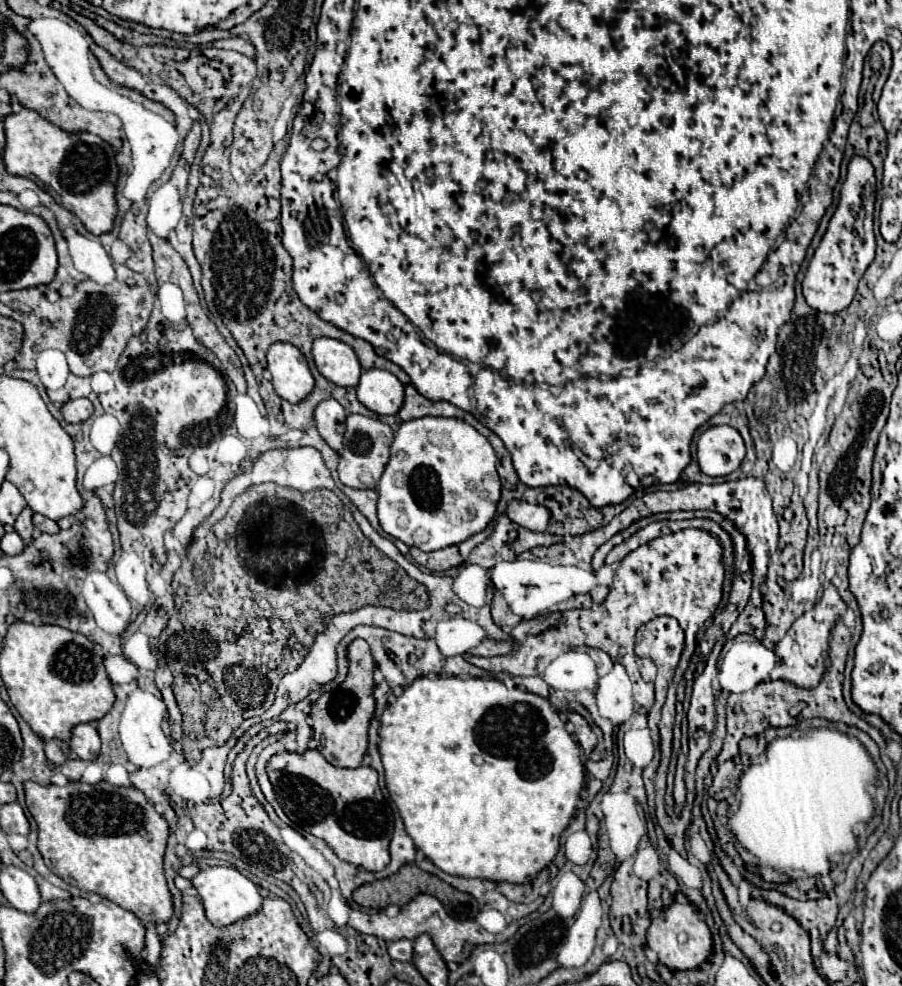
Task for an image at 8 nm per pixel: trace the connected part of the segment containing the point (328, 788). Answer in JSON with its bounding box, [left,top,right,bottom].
[268,750,394,872]

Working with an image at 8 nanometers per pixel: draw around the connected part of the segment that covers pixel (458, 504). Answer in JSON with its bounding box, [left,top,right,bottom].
[378,416,500,552]

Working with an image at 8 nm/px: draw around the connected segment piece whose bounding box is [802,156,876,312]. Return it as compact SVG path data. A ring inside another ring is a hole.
M854 156L848 164L848 176L842 184L840 204L828 224L828 230L814 252L814 260L810 260L808 272L802 282L802 292L806 302L820 312L836 312L844 310L854 294L858 280L874 260L876 240L872 228L872 214L876 202L876 178L870 160L864 156Z

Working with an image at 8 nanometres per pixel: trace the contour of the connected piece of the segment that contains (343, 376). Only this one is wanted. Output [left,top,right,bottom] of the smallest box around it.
[312,338,362,386]

